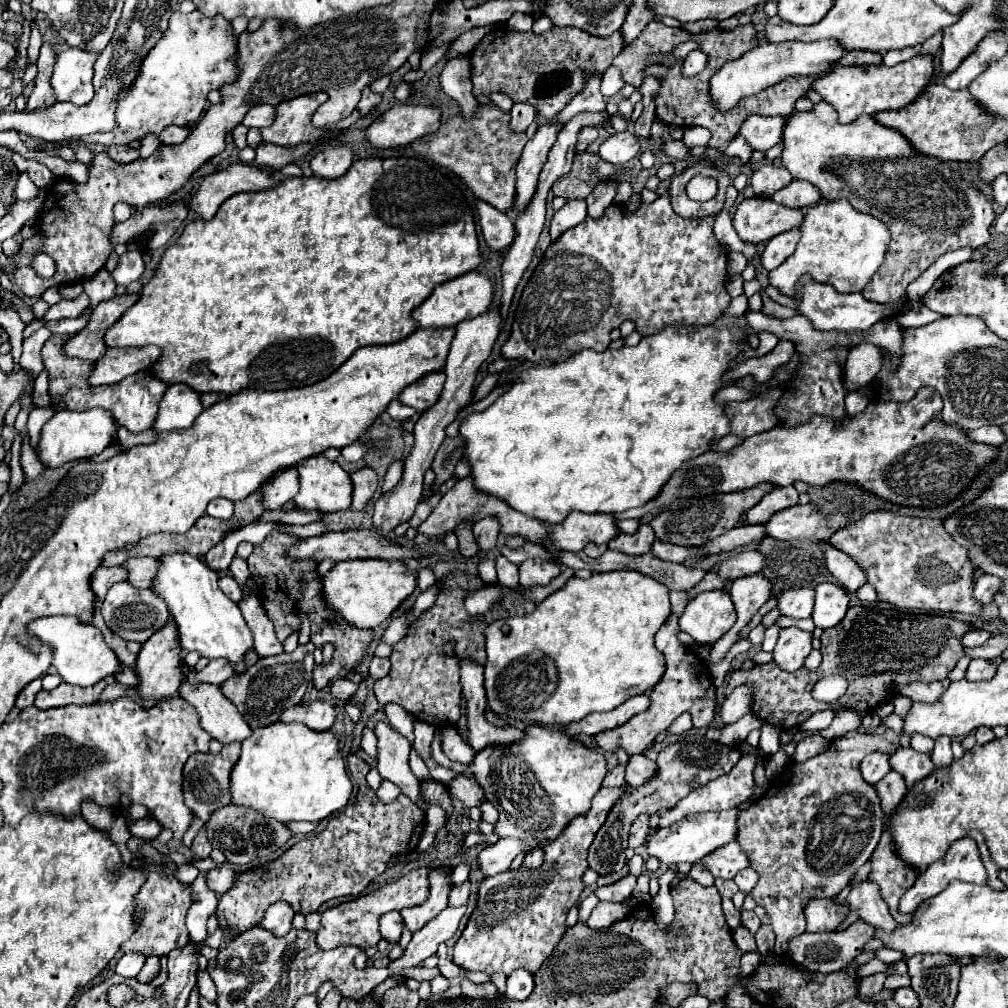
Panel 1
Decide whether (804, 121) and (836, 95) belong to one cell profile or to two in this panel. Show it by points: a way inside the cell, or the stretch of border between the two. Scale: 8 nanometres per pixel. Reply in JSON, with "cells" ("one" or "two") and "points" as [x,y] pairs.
{"cells":"two","points":[[824,101],[834,107],[842,124],[852,124],[853,121],[858,120],[863,115],[874,115]]}

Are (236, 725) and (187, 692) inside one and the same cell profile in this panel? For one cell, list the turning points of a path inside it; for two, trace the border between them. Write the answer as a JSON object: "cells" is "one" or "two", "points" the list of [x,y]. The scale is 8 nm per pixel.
{"cells":"one","points":[[211,718]]}

